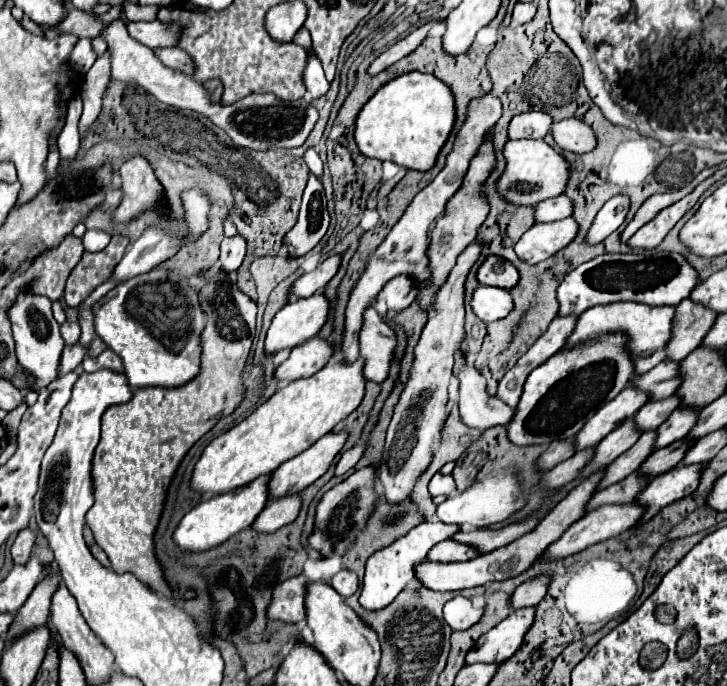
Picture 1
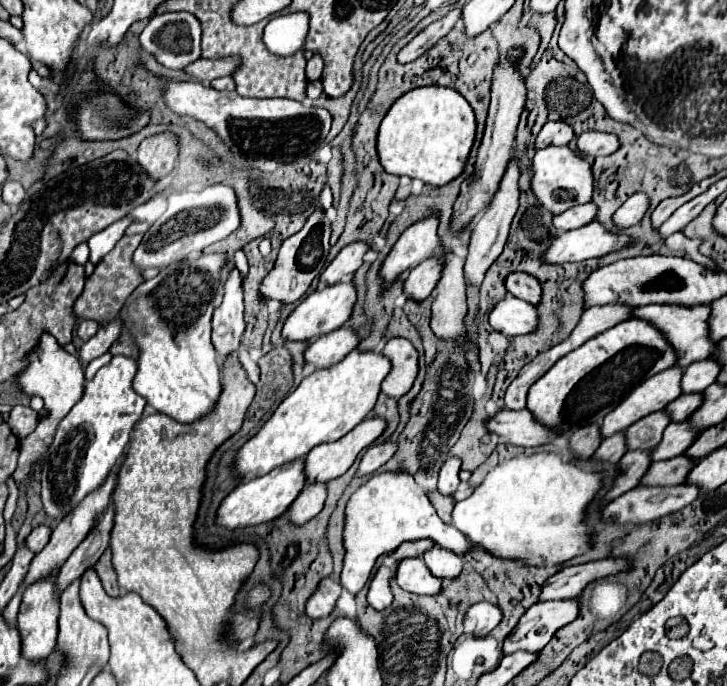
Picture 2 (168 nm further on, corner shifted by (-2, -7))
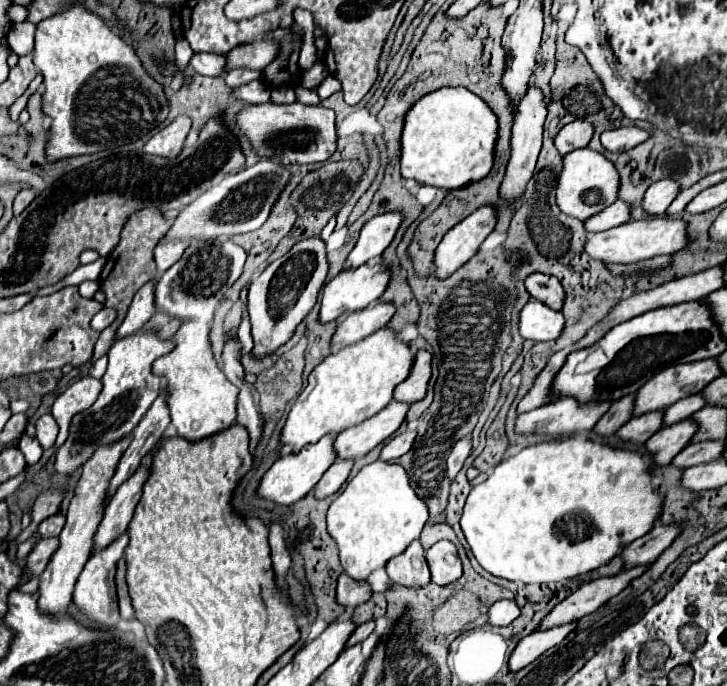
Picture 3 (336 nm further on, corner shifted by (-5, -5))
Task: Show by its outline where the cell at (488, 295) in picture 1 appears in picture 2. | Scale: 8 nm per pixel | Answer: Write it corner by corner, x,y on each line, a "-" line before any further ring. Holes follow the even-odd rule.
508,295
488,313
488,323
494,331
504,333
506,337
516,337
530,333
538,325
538,317
534,305

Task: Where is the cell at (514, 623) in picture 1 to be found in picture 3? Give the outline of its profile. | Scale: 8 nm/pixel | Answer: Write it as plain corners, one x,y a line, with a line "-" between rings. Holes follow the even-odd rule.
639,565
631,569
623,569
617,575
611,577
601,577
591,583
581,585
573,595
563,599
551,613
545,617
545,623
541,623
541,629
549,629
555,625
569,623
573,619
581,619
593,611
597,611
601,605
605,605
611,597
619,595
633,579
641,577
649,565

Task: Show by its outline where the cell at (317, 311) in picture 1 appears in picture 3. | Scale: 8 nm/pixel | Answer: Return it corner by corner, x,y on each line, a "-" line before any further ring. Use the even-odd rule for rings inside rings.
371,261
355,269
343,269
335,279
325,283
323,287
323,301
321,301
321,311
319,311
321,323
343,319
347,313
369,307
383,295
383,291
389,285
389,279
391,279
391,267
385,265
383,261

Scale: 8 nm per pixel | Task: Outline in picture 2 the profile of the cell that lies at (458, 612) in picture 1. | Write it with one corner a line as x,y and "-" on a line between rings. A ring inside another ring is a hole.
474,603
466,609
466,615
464,615
464,621
468,619
474,619
476,621
476,629
474,629
474,635
476,637
482,637
486,633
490,633
502,619
502,613
498,609
498,605
492,605
492,603

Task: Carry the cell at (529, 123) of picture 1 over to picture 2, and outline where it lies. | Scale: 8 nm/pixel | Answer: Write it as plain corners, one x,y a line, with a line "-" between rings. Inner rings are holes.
548,121
536,135
536,147
548,147
548,145
568,145
574,137
574,131
564,121

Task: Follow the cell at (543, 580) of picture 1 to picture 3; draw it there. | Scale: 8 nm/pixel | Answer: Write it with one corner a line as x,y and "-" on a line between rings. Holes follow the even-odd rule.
657,523
653,531
649,531
645,537
625,547
625,551
621,553
621,557
625,559
625,567
649,565
657,561
657,557
675,541
679,533
681,533
681,525
677,523
671,523
671,525

